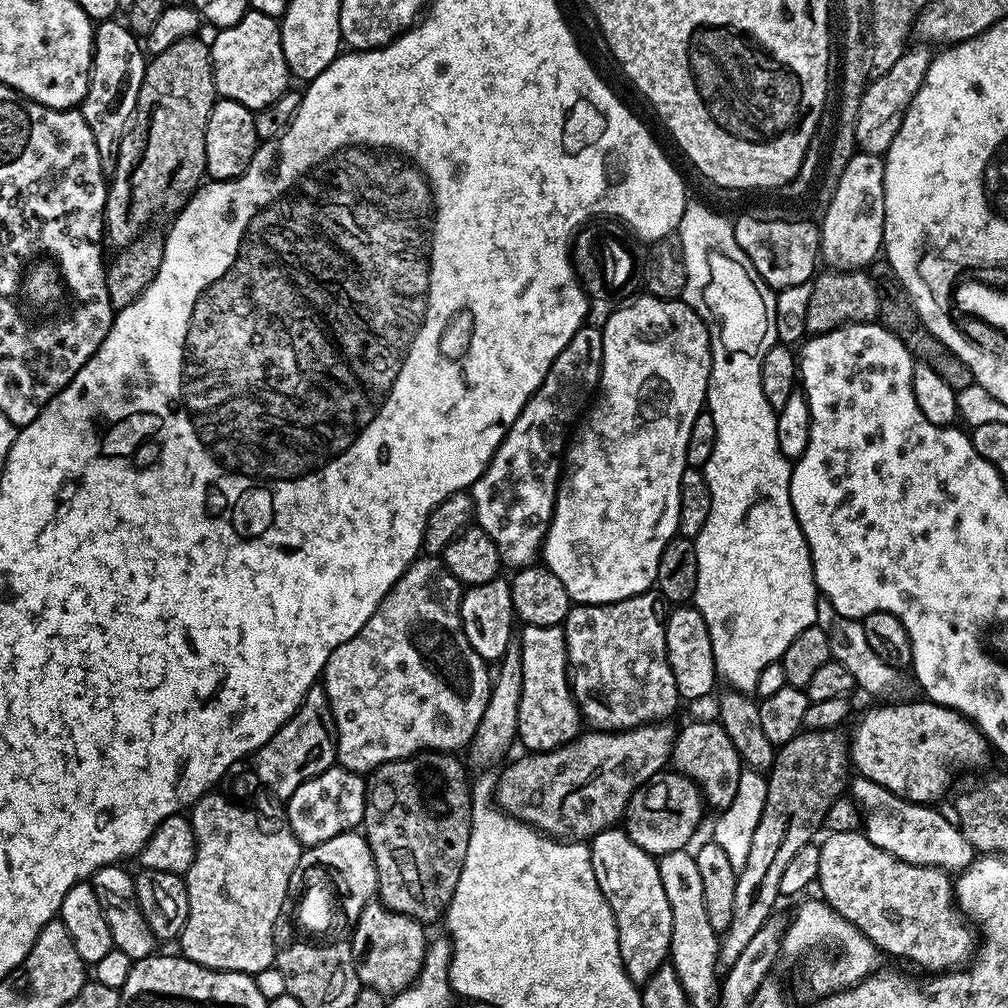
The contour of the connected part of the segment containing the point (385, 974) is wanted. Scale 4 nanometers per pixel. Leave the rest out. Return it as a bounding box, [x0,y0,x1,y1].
[350,902,429,994]

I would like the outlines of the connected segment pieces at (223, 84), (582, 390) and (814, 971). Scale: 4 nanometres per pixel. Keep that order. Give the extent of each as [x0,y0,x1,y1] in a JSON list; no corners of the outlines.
[[211,10,290,110],[470,326,603,570],[782,899,882,998]]

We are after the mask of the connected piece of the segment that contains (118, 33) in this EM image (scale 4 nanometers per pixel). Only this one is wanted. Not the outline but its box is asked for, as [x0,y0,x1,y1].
[78,19,146,170]

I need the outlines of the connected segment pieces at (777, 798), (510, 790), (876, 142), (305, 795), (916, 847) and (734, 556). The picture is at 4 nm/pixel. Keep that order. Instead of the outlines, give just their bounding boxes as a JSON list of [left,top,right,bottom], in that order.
[[720,730,850,966],[494,722,677,842],[856,47,933,156],[286,766,366,846],[851,775,978,874],[678,203,818,694]]

